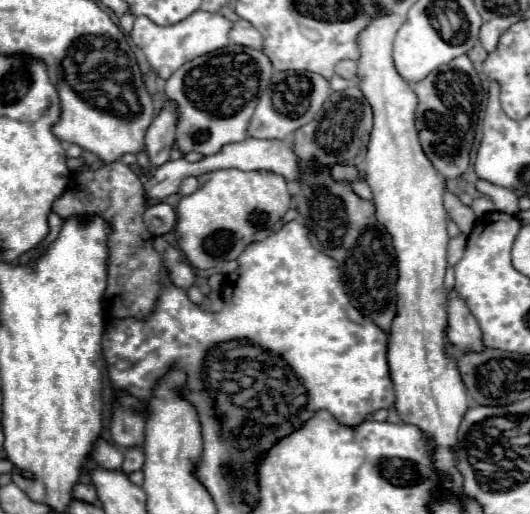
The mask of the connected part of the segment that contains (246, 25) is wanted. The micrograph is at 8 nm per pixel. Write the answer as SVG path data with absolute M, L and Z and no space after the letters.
M246 20L234 22L232 42L238 44L238 46L248 46L248 48L254 48L254 50L262 50L262 34Z

